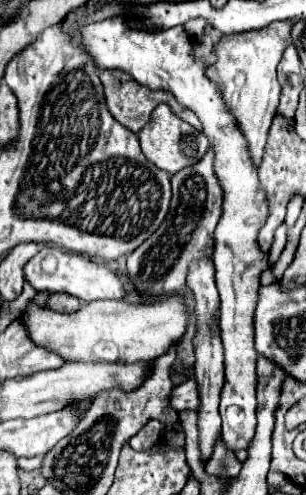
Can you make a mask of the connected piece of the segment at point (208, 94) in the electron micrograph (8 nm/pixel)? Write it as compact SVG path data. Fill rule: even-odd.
M112 16L112 18L106 18L102 22L94 22L94 24L86 26L80 34L80 46L92 58L96 68L100 68L100 70L104 70L104 68L122 70L146 88L170 90L182 106L192 108L196 112L196 116L202 122L202 128L204 128L206 136L212 140L212 146L214 146L214 152L216 152L216 176L218 176L218 180L222 184L222 190L224 190L222 218L220 218L220 224L216 226L216 234L214 234L216 246L214 246L214 256L212 256L212 262L214 262L214 268L216 268L216 286L218 286L220 300L222 300L220 330L222 330L224 368L226 368L226 372L224 372L226 382L224 382L224 388L222 388L222 394L220 394L222 440L230 450L238 450L238 448L248 448L248 444L254 436L254 428L256 428L256 358L258 358L258 352L254 348L252 314L254 314L256 292L258 292L258 286L260 286L260 272L268 268L268 254L260 252L260 248L256 244L256 232L266 222L268 208L266 208L266 196L262 196L262 188L258 184L256 168L250 164L250 158L248 158L246 140L244 140L244 136L240 136L236 120L228 112L228 108L224 106L216 84L212 84L206 78L206 74L204 74L206 62L204 60L196 62L190 56L192 44L194 44L194 40L184 32L182 26L148 32L148 30L138 30L138 28L130 26L128 16Z

